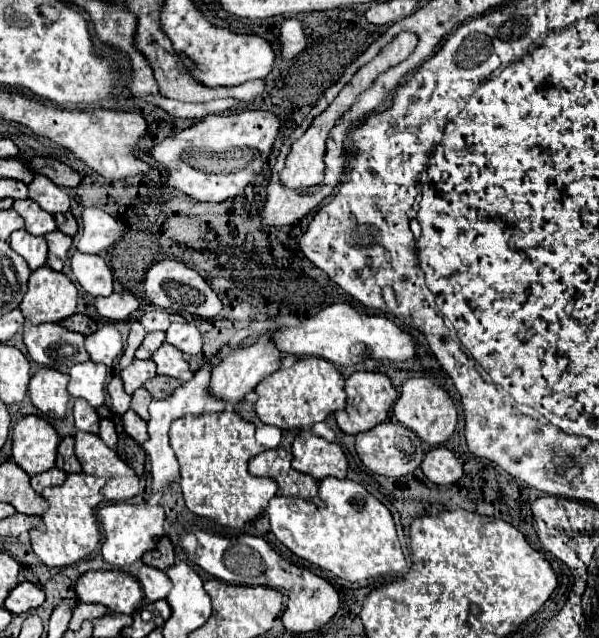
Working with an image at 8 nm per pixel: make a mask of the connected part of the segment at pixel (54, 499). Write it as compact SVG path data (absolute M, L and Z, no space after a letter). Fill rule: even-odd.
M87 473L67 475L65 483L59 487L43 489L43 497L49 501L49 509L43 513L47 531L29 531L31 547L37 557L49 567L67 567L87 555L91 555L101 539L97 525L97 505L103 501L101 487L105 485L103 477L93 477Z

